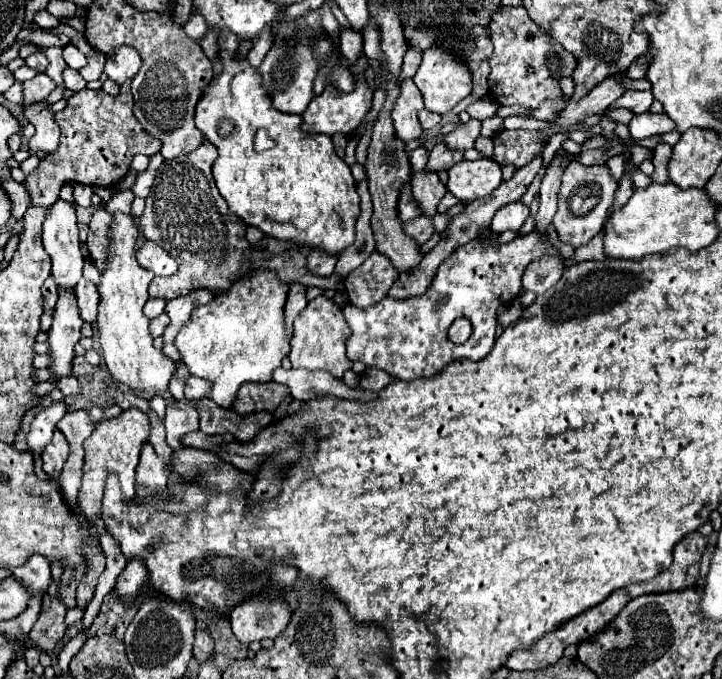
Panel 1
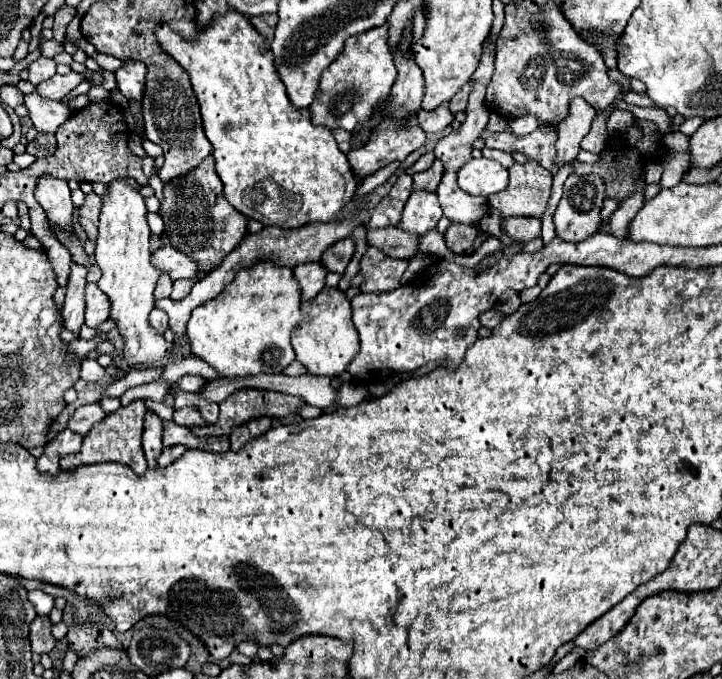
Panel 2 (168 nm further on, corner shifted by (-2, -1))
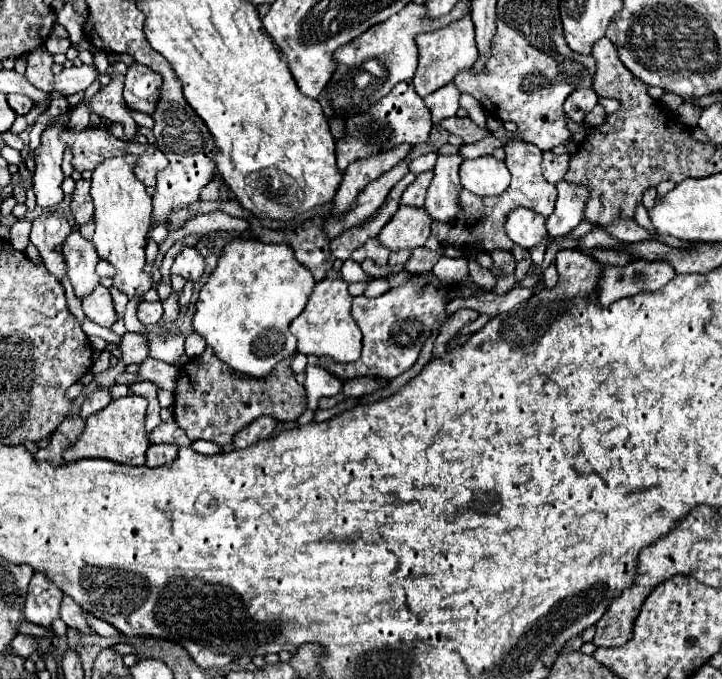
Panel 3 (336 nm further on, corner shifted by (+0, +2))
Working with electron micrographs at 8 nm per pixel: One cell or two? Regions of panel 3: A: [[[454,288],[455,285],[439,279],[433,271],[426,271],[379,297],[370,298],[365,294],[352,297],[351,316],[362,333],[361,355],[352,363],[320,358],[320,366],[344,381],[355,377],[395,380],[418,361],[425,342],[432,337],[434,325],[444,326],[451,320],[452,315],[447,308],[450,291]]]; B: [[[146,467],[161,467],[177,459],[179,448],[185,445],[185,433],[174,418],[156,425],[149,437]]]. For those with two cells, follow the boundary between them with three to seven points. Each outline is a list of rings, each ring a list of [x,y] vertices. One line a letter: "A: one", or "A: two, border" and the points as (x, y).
A: one
B: two, border (150, 444), (174, 443), (180, 447)

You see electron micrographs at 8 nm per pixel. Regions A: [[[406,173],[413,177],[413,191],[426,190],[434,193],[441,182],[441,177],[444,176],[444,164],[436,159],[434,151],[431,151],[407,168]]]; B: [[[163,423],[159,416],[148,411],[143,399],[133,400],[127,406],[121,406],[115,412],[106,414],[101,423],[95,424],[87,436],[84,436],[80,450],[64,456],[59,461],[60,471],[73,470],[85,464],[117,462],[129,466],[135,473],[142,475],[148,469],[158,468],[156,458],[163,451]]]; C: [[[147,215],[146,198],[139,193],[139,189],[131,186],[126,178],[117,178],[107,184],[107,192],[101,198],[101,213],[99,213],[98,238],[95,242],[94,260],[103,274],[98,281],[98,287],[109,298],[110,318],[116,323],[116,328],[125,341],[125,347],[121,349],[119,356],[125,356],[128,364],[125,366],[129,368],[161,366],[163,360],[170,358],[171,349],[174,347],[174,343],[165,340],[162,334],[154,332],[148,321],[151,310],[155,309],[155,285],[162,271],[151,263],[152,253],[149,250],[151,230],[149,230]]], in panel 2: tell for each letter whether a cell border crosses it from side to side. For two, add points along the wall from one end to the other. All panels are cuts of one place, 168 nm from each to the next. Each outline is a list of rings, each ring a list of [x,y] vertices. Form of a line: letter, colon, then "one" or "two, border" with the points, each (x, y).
A: two, border (435, 158), (426, 169), (418, 171), (411, 176)
B: two, border (148, 411), (143, 418), (141, 434), (141, 447), (148, 468)
C: one

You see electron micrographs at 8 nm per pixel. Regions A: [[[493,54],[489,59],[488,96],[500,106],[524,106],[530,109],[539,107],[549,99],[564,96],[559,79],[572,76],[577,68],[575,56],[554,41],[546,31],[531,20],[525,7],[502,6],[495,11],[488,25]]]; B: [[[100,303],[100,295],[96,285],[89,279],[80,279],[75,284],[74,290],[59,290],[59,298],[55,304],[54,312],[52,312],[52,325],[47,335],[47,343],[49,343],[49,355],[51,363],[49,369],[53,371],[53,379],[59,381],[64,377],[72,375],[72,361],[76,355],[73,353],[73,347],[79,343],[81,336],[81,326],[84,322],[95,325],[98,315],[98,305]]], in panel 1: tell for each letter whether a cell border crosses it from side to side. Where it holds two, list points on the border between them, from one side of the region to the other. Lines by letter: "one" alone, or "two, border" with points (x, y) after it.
A: one
B: two, border (74, 290), (73, 294), (76, 298), (77, 308), (80, 317), (84, 321)

